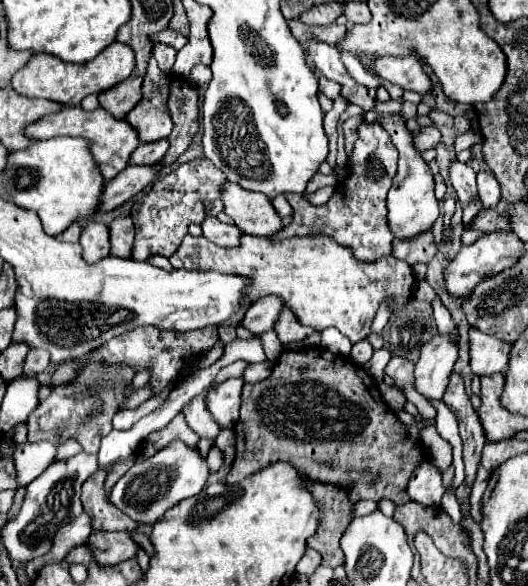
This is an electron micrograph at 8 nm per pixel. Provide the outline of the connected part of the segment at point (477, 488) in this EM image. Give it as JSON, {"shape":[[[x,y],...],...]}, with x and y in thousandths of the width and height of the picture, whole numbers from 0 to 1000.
{"shape":[[[909,794],[905,799],[903,814],[894,829],[894,838],[888,850],[890,862],[892,862],[890,875],[905,894],[909,894],[913,886],[909,879],[909,858],[911,858],[917,838],[922,833],[926,816],[928,816],[928,807],[920,804],[920,800],[913,797],[913,794]]]}

